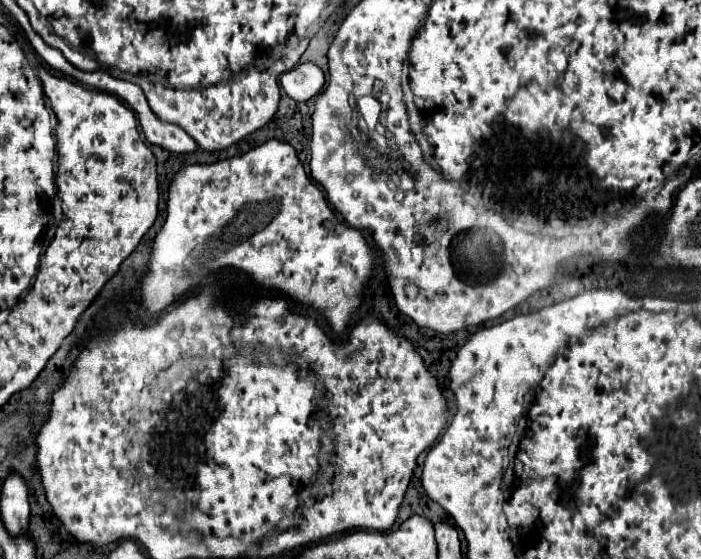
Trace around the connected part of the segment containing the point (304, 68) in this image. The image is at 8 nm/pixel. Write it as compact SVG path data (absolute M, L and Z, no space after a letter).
M302 63L280 77L282 89L296 101L312 99L324 85L324 71L316 63Z

